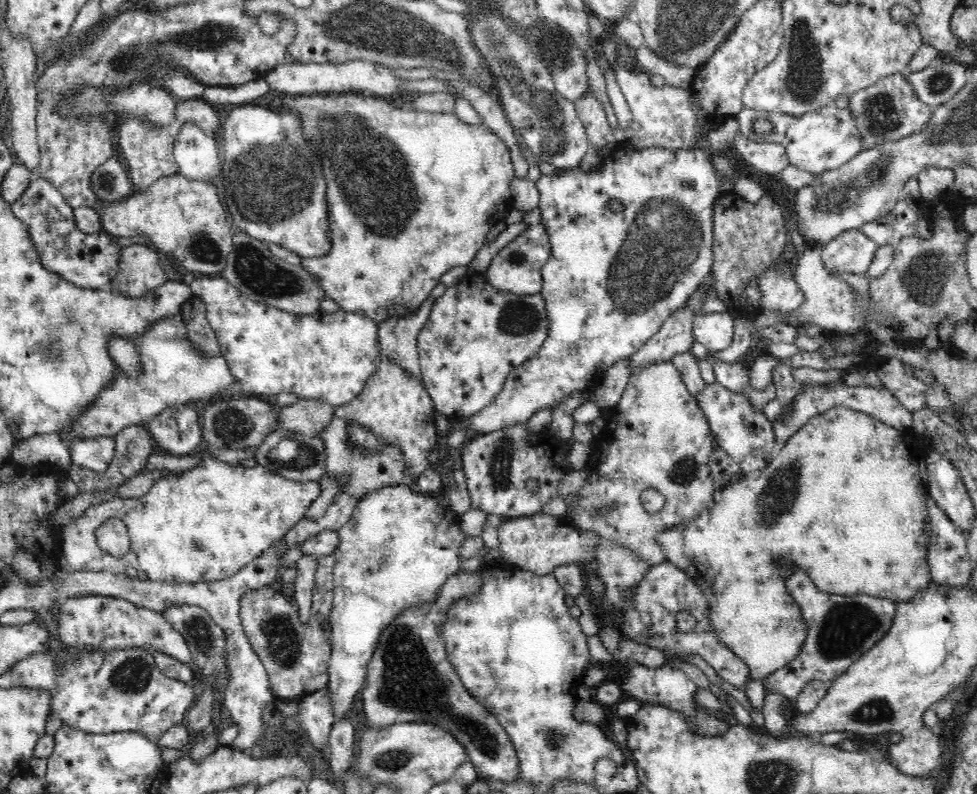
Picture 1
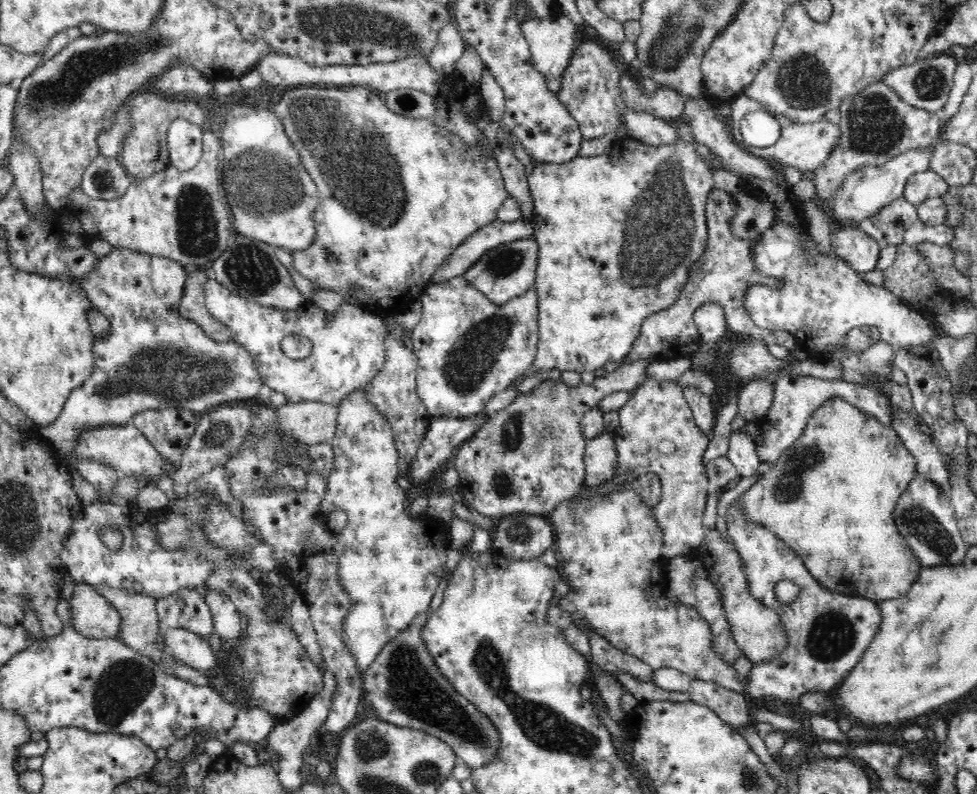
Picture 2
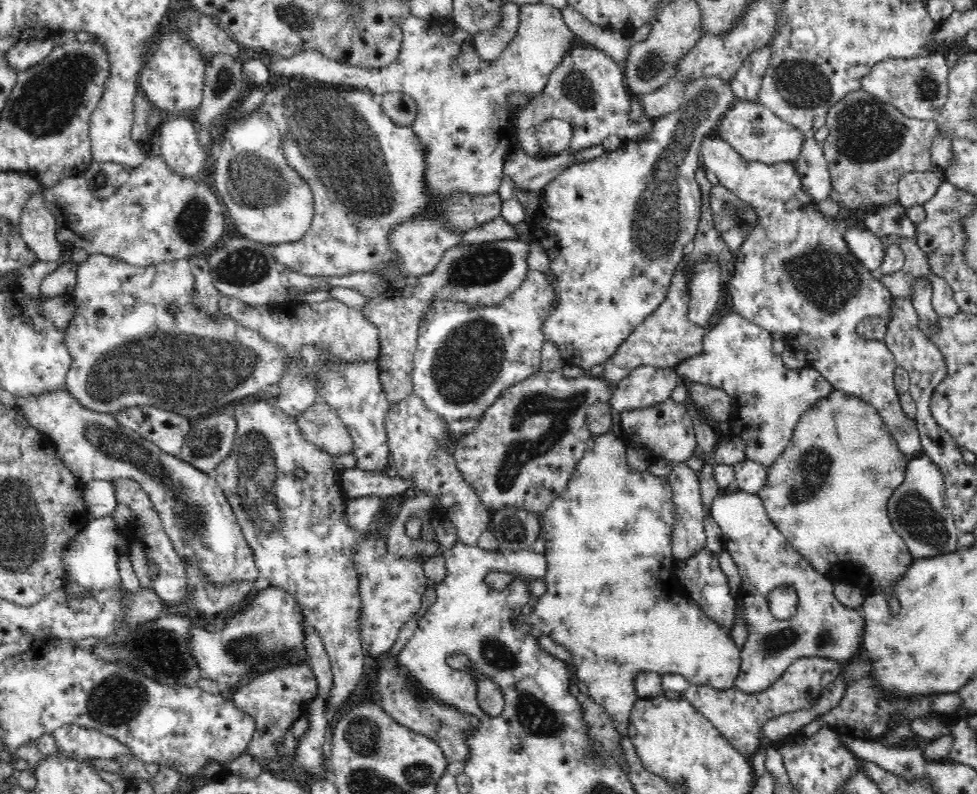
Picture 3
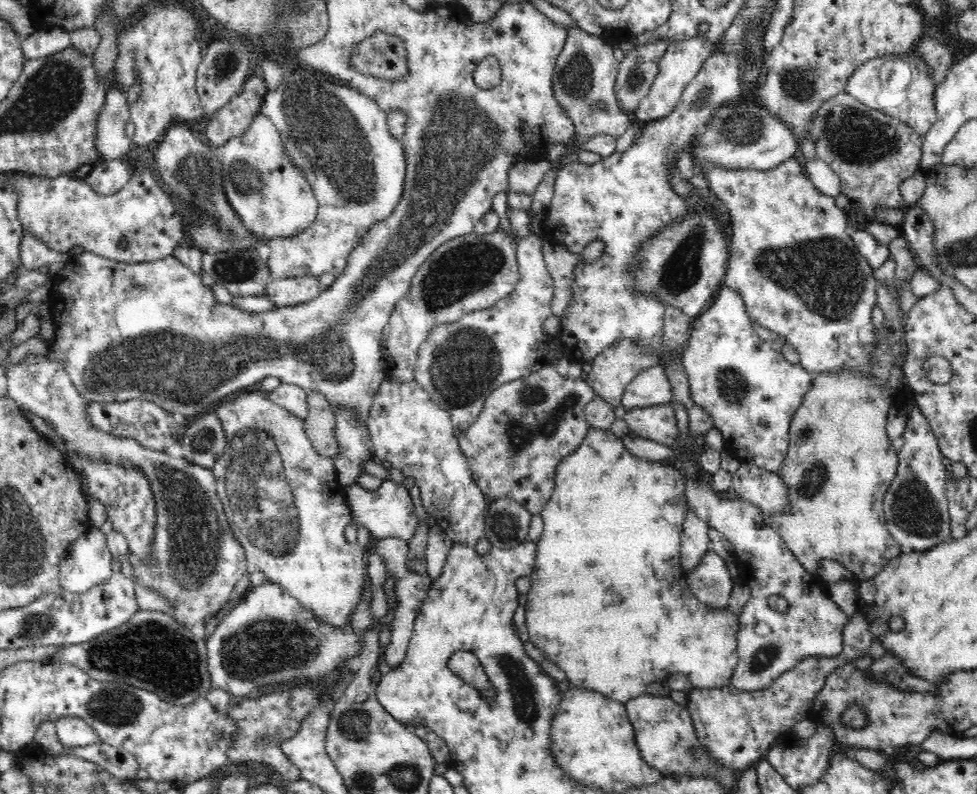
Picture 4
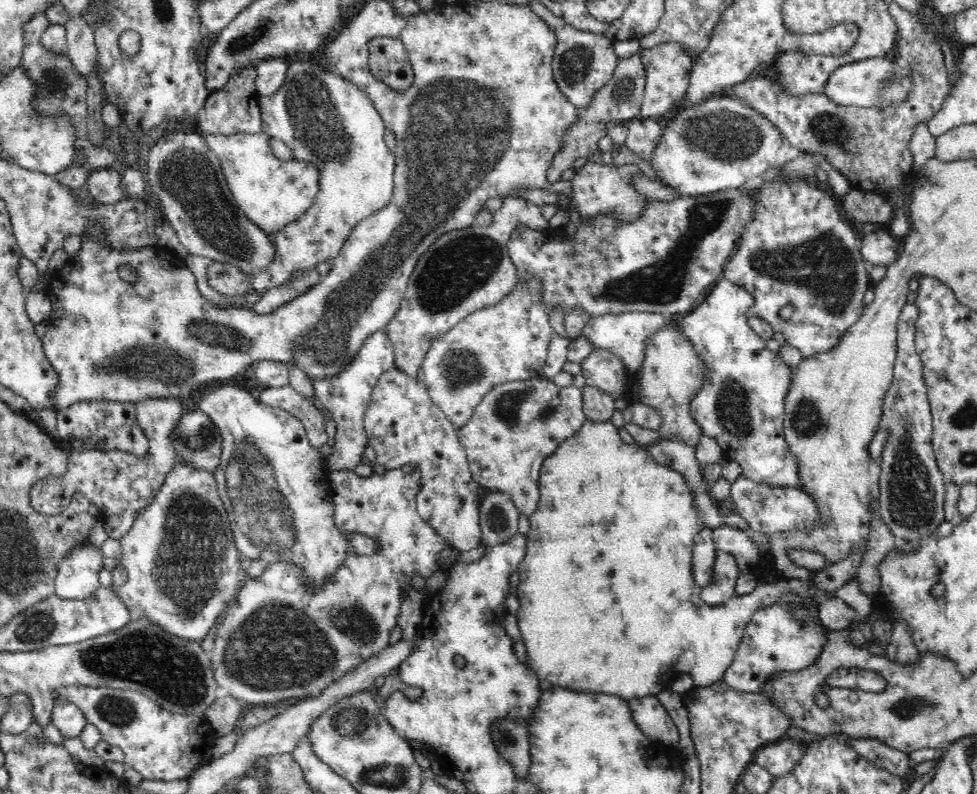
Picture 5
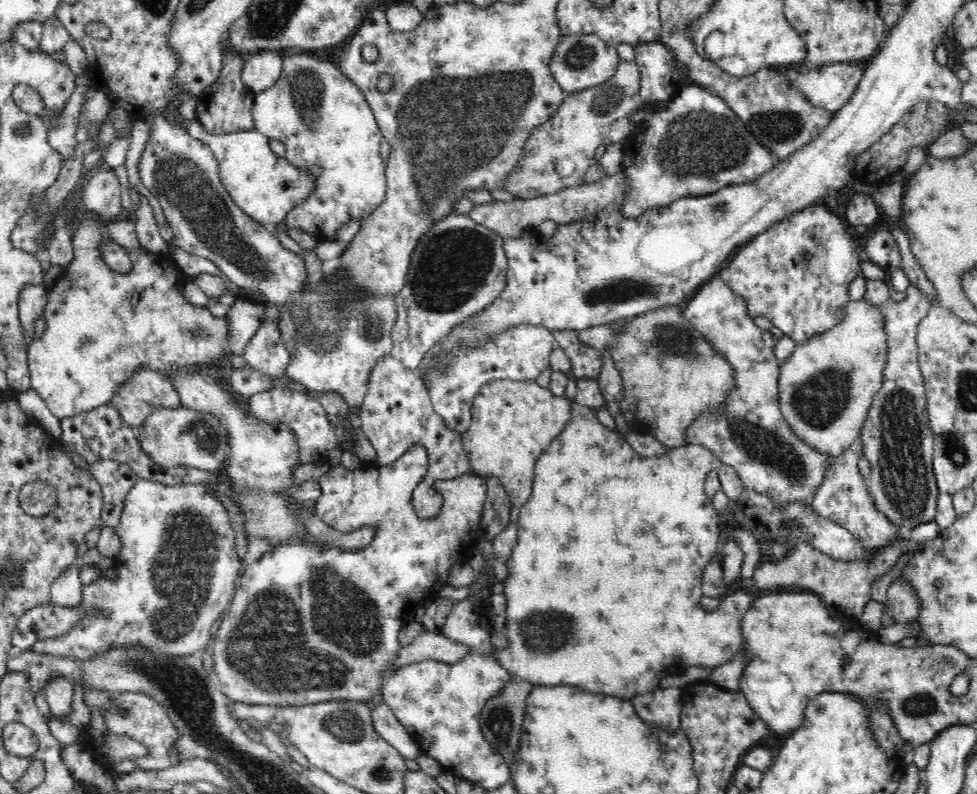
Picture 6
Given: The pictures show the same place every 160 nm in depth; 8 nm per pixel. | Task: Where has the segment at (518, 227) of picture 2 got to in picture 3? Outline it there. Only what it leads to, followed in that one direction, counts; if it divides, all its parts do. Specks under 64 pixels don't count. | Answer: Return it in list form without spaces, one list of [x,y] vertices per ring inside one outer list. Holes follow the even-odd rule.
[[[500,214],[498,218],[475,227],[465,233],[462,246],[474,246],[474,244],[486,244],[486,242],[498,242],[500,240],[516,239],[517,232],[514,229],[514,222],[503,218]]]

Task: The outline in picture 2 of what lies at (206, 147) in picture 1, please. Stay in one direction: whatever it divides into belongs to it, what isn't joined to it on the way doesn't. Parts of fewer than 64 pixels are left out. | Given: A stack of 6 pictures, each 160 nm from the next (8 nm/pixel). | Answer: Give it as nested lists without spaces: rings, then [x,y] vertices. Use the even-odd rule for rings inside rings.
[[[184,117],[171,122],[167,130],[167,151],[171,166],[181,171],[192,170],[204,153],[203,136],[202,126]]]

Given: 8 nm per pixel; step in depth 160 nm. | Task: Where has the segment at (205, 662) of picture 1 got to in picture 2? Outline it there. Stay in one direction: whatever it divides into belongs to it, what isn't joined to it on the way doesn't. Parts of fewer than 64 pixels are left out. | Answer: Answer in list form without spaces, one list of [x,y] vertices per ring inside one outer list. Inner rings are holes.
[[[192,587],[157,599],[159,630],[185,628],[208,640],[215,631],[213,616],[204,595]]]

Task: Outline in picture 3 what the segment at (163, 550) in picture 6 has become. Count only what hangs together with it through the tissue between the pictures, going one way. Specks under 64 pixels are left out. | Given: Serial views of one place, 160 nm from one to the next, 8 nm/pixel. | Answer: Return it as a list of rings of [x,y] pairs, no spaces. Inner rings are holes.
[[[65,386],[40,393],[38,396],[15,397],[15,400],[17,409],[24,415],[30,426],[50,437],[57,455],[83,485],[92,480],[112,481],[117,478],[138,481],[154,503],[154,508],[159,512],[163,529],[172,541],[178,556],[183,562],[197,566],[201,574],[212,584],[224,586],[226,582],[253,581],[261,576],[253,550],[243,535],[229,500],[222,488],[218,486],[217,480],[211,478],[208,473],[192,466],[177,455],[166,454],[159,446],[148,442],[137,432],[120,426],[111,414],[86,409],[76,401],[76,398],[70,396]]]

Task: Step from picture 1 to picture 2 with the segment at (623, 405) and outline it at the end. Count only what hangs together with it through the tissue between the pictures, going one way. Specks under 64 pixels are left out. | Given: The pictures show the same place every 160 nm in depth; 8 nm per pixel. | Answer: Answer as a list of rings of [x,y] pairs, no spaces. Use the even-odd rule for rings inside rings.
[[[645,378],[642,380],[642,384],[638,385],[637,388],[632,392],[632,396],[628,398],[628,402],[622,406],[619,410],[619,426],[613,431],[614,436],[616,438],[614,439],[614,443],[616,443],[616,453],[618,453],[618,466],[616,466],[616,474],[614,476],[620,475],[620,474],[626,474],[627,472],[633,472],[634,474],[637,474],[637,476],[642,476],[643,474],[646,474],[647,472],[655,472],[658,474],[660,478],[660,484],[662,488],[662,496],[659,503],[653,507],[652,513],[654,513],[654,517],[656,517],[656,523],[658,523],[658,527],[662,529],[663,534],[663,546],[662,546],[662,555],[666,557],[667,559],[671,559],[674,557],[681,557],[690,555],[694,552],[698,546],[704,542],[704,534],[705,534],[705,526],[702,525],[702,516],[704,514],[704,509],[706,506],[706,498],[708,498],[708,493],[711,489],[711,484],[709,482],[709,478],[705,469],[705,465],[702,462],[702,455],[706,452],[708,443],[710,442],[711,437],[709,435],[704,434],[700,428],[698,428],[698,425],[696,424],[696,421],[693,417],[693,412],[691,411],[691,408],[689,407],[689,404],[687,403],[687,400],[685,399],[683,389],[678,387],[678,383],[675,380],[662,380],[662,382],[659,382],[657,378]],[[662,440],[670,440],[672,444],[674,444],[674,452],[672,454],[663,454],[660,452],[660,448],[658,448],[658,445]]]

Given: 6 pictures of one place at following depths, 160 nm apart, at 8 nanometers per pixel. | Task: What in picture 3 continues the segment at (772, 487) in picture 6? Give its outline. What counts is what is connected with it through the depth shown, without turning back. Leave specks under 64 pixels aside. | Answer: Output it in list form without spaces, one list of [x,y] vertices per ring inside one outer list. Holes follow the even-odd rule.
[[[726,308],[724,314],[718,317],[718,322],[708,327],[703,336],[703,352],[700,355],[682,361],[675,371],[686,381],[700,383],[726,391],[730,397],[730,432],[727,436],[741,436],[745,442],[745,454],[748,460],[763,464],[767,468],[772,466],[782,451],[788,446],[794,429],[800,417],[816,401],[827,397],[835,388],[815,368],[804,367],[790,369],[786,367],[782,356],[773,350],[771,333],[761,326],[746,321],[732,308]]]

